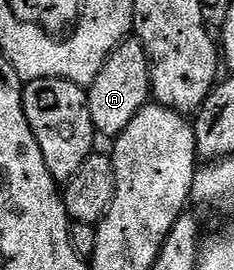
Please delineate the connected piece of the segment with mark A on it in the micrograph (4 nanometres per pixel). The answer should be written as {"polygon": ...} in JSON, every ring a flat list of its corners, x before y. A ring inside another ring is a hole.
{"polygon":[[127,38,110,53,104,62,96,82,88,85,86,105,92,118,92,126,99,137,117,138,140,110,151,103,150,60,144,46,137,38]]}

